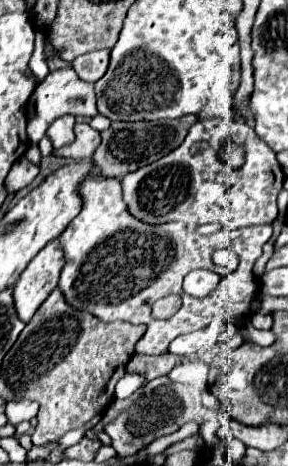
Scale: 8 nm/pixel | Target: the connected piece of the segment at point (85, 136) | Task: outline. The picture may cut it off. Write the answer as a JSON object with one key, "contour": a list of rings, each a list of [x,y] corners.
{"contour":[[[76,123],[74,133],[76,133],[76,139],[60,149],[52,149],[52,155],[66,157],[66,159],[90,159],[94,153],[94,147],[98,147],[100,133],[86,123]]]}

